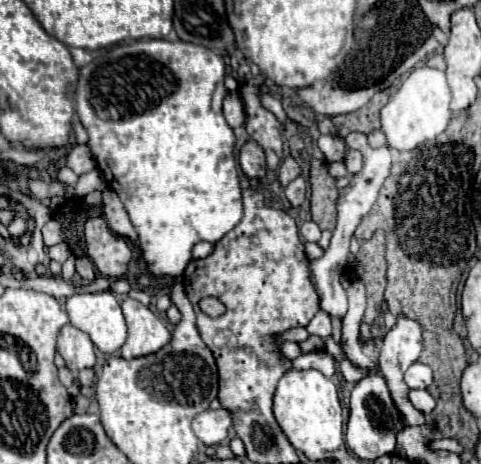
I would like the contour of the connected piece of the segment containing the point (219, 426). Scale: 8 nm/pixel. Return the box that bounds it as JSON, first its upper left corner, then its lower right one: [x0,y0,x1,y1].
[192,408,232,446]

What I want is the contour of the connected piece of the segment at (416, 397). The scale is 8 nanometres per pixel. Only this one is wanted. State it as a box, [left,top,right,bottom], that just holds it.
[408,390,436,414]

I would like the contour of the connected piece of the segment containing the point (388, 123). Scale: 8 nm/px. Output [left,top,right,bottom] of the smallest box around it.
[380,68,452,150]

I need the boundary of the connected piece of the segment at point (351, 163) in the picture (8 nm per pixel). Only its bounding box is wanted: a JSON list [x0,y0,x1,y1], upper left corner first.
[344,150,362,174]

